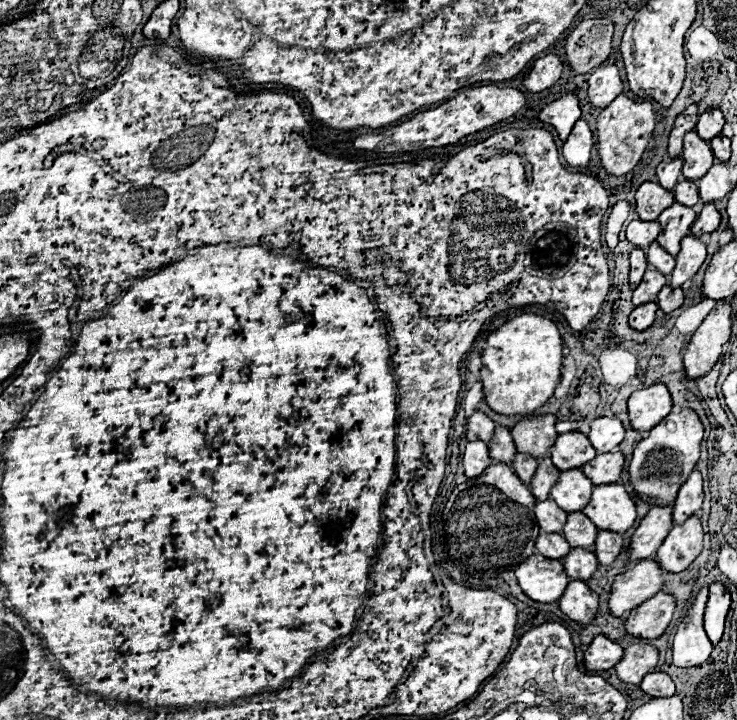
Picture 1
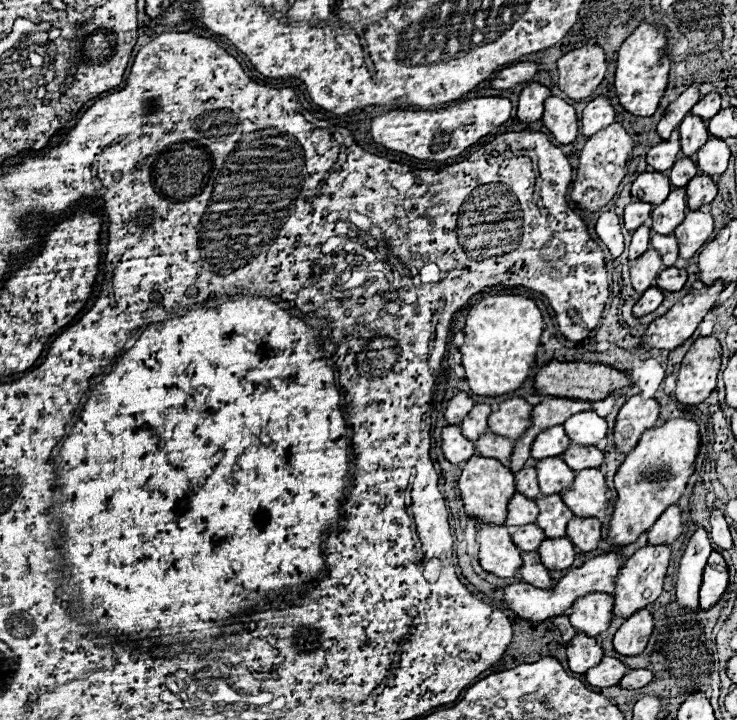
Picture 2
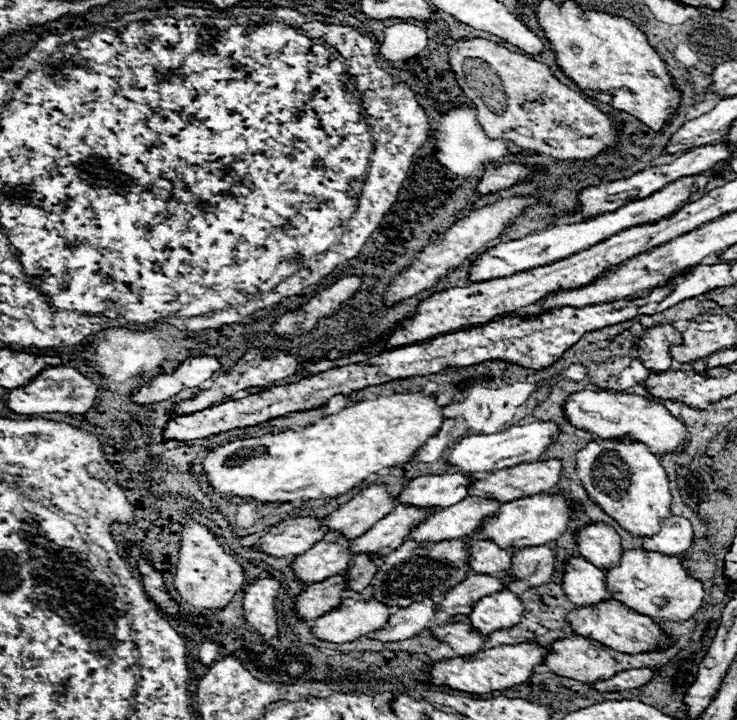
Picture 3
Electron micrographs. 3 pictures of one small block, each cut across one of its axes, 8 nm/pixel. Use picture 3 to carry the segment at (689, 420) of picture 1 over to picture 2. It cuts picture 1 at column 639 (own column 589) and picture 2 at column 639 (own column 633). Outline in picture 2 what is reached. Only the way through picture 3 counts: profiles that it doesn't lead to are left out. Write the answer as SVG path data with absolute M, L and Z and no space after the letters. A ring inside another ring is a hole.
M672 418L660 428L650 428L640 436L640 442L626 456L614 476L618 500L612 512L608 542L618 548L632 544L642 532L646 532L660 514L678 502L686 482L694 474L694 462L698 454L698 424L686 418Z

